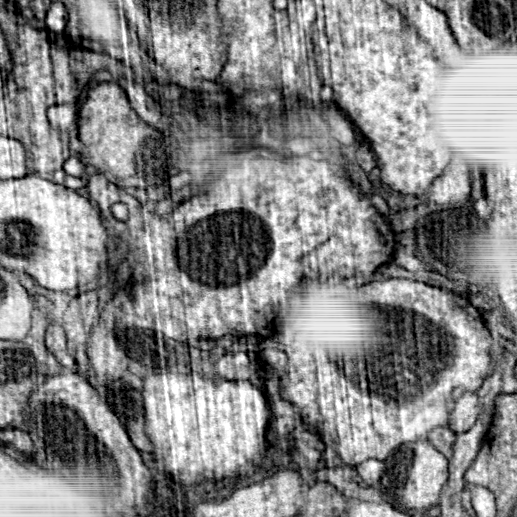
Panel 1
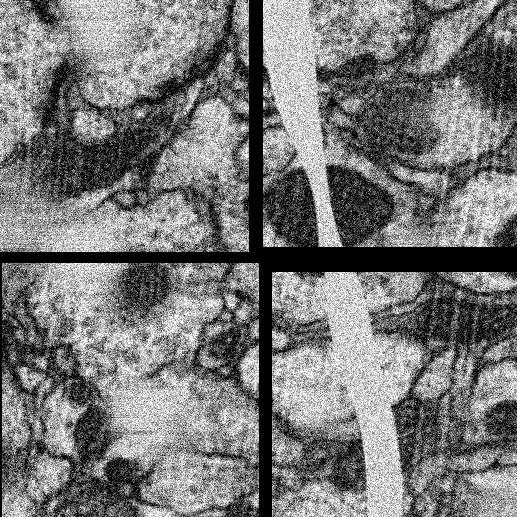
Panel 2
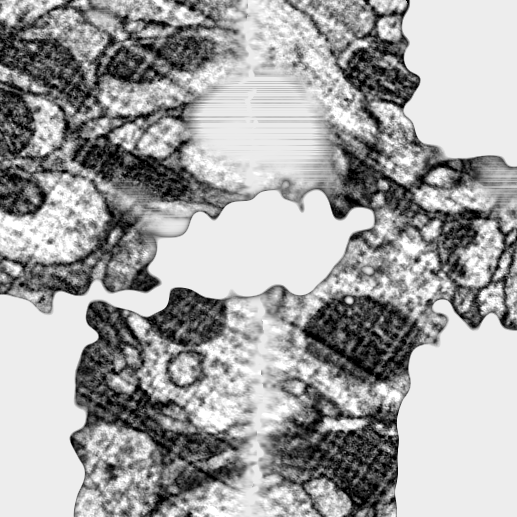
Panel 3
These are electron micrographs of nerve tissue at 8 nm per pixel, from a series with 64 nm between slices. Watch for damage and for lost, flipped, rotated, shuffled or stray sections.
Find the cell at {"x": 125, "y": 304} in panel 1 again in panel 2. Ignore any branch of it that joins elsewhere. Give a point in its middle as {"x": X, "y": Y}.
{"x": 435, "y": 379}

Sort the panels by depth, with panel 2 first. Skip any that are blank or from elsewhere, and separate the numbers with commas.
2, 3, 1

